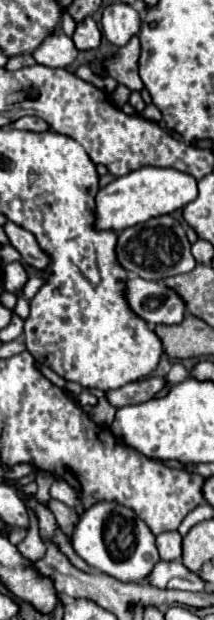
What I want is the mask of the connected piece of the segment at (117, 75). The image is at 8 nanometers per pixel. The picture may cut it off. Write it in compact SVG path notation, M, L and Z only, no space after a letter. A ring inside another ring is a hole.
M133 37L129 45L121 47L117 57L109 61L109 77L117 79L121 85L127 85L131 91L141 91L145 85L139 77L139 55L141 55L141 45L139 39Z

